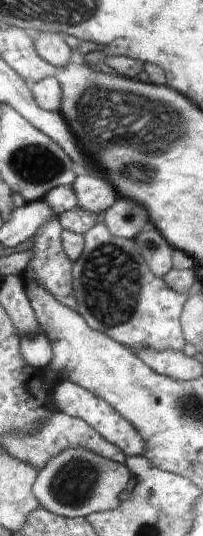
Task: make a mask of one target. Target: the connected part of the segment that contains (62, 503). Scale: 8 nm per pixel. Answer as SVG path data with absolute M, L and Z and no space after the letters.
M69 448L61 452L53 461L49 461L45 468L39 473L39 478L33 484L32 492L35 494L41 507L51 513L66 518L85 518L86 515L95 512L106 512L119 507L120 495L127 487L130 471L125 464L106 460L90 449Z

